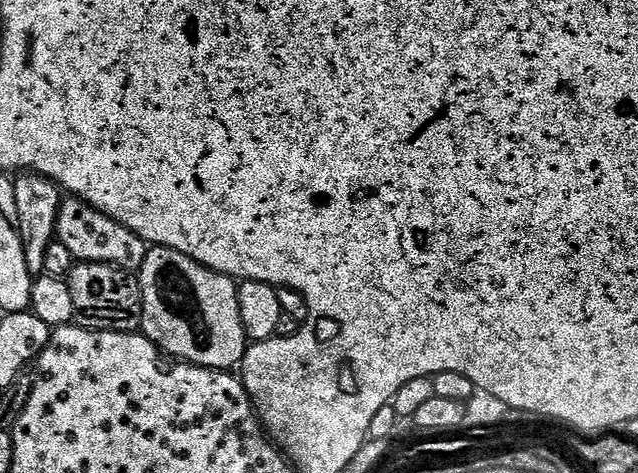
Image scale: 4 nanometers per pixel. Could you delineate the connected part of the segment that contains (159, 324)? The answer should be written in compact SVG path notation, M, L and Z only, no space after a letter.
M151 247L144 258L144 266L139 268L137 273L138 284L142 287L142 301L144 302L144 314L142 315L142 327L140 329L143 336L147 336L150 341L157 346L159 353L175 356L173 359L178 362L194 364L198 368L217 368L219 370L234 370L239 367L248 350L248 341L244 322L240 322L240 302L238 301L238 284L233 279L219 272L214 272L206 268L200 262L188 258L188 254L180 254L180 250L171 248Z

